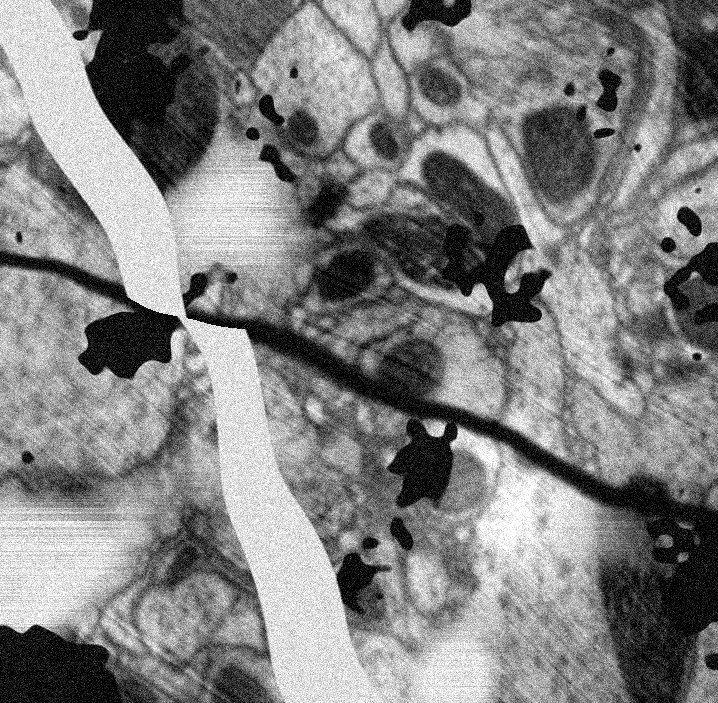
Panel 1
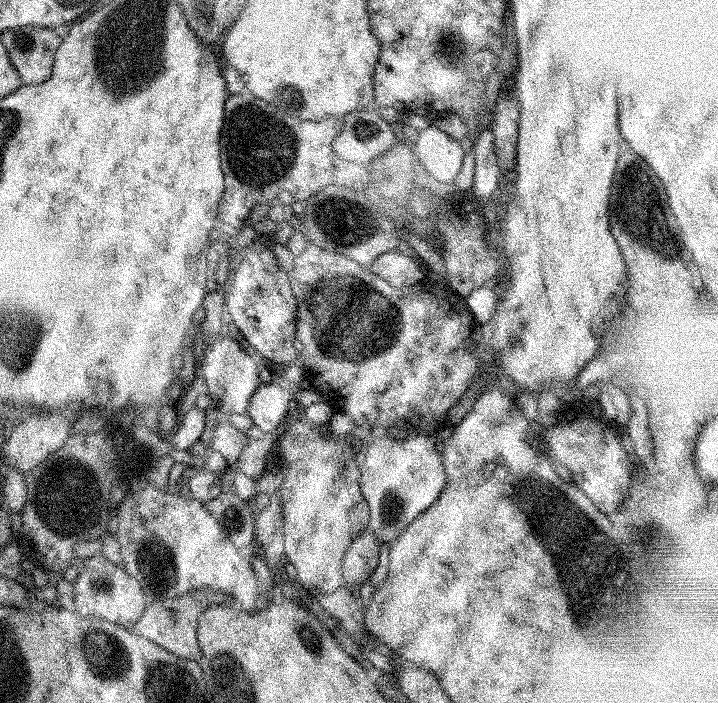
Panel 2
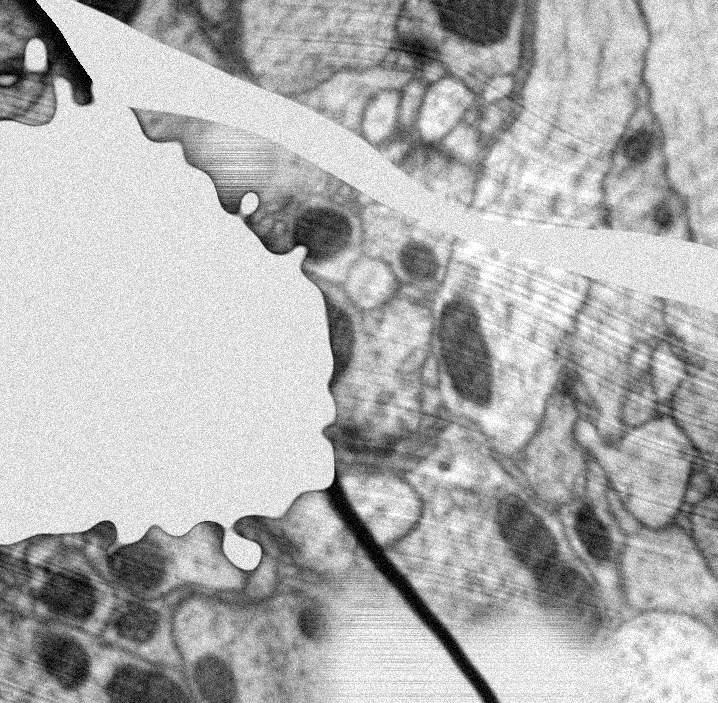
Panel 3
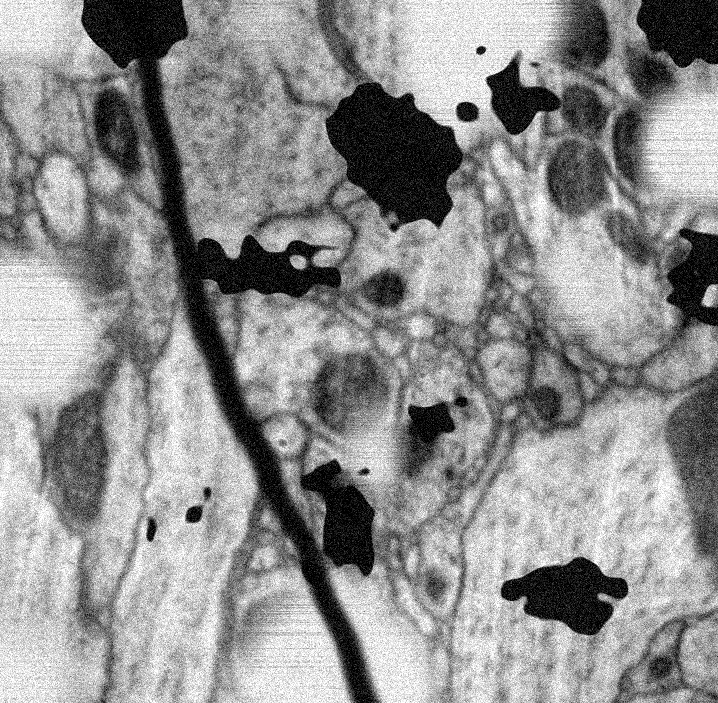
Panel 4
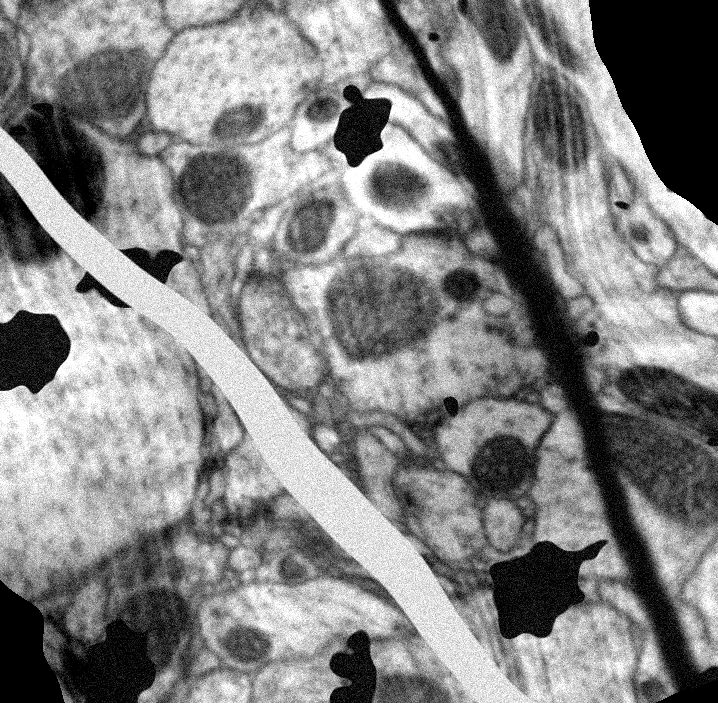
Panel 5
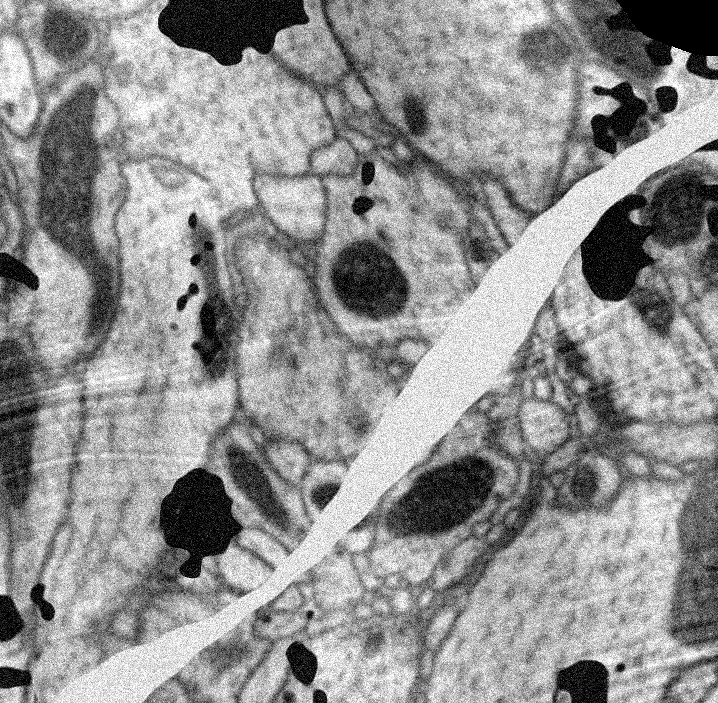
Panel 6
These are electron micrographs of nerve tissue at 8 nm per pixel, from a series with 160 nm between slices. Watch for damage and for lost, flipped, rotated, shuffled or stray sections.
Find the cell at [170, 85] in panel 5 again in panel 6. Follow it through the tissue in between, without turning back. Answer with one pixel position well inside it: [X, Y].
[345, 688]

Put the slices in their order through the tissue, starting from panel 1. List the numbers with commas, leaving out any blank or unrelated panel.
1, 5, 2, 3, 4, 6

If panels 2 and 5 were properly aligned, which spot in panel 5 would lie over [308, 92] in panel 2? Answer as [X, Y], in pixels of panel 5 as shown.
[259, 102]

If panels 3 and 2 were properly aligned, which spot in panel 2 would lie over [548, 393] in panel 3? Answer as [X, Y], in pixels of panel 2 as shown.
[596, 375]

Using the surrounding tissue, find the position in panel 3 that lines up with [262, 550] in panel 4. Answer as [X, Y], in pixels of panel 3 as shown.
[501, 88]

